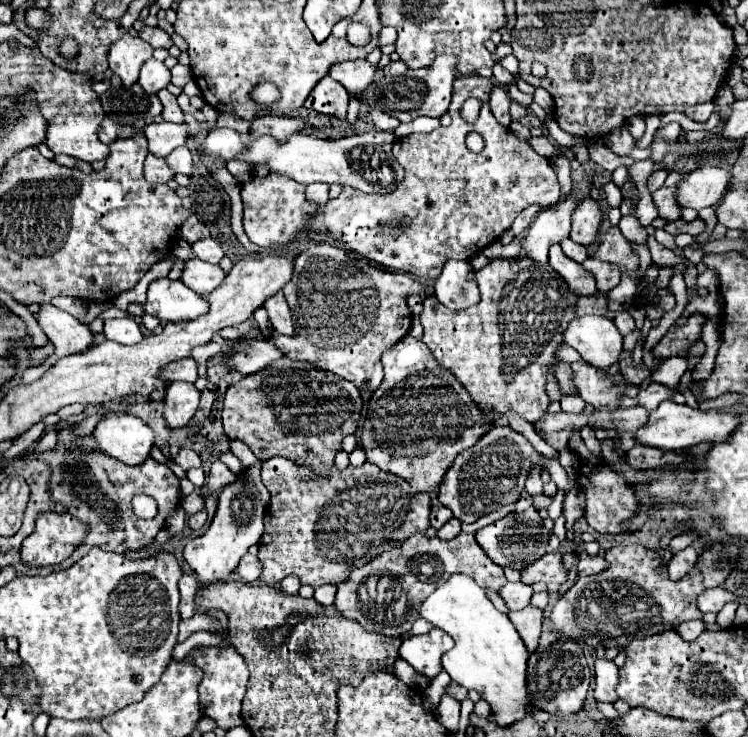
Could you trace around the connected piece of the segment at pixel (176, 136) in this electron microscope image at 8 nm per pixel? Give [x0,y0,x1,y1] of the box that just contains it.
[145,123,189,157]

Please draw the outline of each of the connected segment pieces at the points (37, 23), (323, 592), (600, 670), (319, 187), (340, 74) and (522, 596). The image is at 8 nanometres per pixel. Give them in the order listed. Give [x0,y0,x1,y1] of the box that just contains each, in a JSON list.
[[25,9,49,29],[315,585,337,605],[595,659,619,703],[305,183,329,205],[329,61,377,93],[499,583,533,611]]

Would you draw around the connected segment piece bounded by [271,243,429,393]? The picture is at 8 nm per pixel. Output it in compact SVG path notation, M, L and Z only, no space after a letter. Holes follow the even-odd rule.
M321 243L309 247L309 251L303 251L295 259L293 279L283 287L293 313L295 333L289 337L271 333L271 341L291 361L313 363L313 367L331 371L361 391L373 393L383 381L381 353L399 343L411 329L407 297L419 295L427 299L429 295L425 285L413 275L373 267L367 259L349 253L337 245ZM307 291L311 291L311 299L301 295Z

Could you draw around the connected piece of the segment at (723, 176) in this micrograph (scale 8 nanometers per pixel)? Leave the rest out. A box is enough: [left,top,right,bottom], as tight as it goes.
[675,163,731,209]

